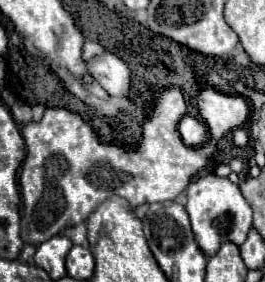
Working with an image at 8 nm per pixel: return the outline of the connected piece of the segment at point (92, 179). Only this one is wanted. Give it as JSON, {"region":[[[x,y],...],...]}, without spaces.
{"region":[[[169,88],[169,90],[161,92],[161,96],[155,102],[153,114],[143,122],[143,138],[141,138],[141,144],[137,150],[125,150],[125,148],[119,148],[115,144],[101,144],[99,138],[95,136],[95,132],[91,130],[91,126],[79,114],[67,112],[63,108],[47,108],[41,122],[29,122],[27,126],[23,126],[21,136],[23,136],[25,146],[27,146],[27,158],[23,162],[21,176],[19,176],[21,200],[23,200],[23,206],[49,206],[49,224],[43,222],[43,218],[45,218],[43,210],[45,208],[23,210],[23,218],[21,218],[23,240],[27,244],[41,244],[41,242],[61,234],[69,226],[77,226],[77,224],[85,222],[89,218],[89,214],[95,212],[95,208],[111,196],[125,198],[131,208],[137,208],[141,204],[175,200],[175,196],[187,188],[191,178],[195,178],[197,174],[201,174],[205,170],[207,156],[213,154],[217,140],[223,134],[227,134],[229,130],[243,126],[247,122],[247,116],[249,116],[249,106],[241,96],[227,96],[227,94],[221,94],[213,88],[201,90],[193,102],[197,104],[199,118],[205,120],[209,134],[211,134],[209,142],[201,148],[185,148],[185,144],[177,132],[177,120],[181,120],[181,116],[185,116],[189,112],[187,102],[183,98],[183,92],[179,88]]]}

